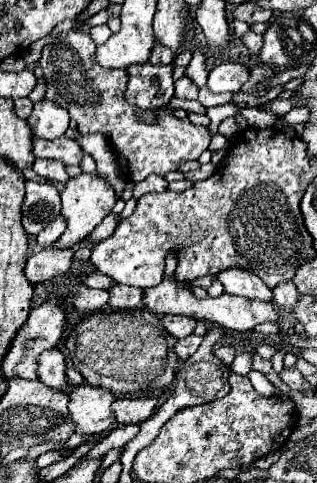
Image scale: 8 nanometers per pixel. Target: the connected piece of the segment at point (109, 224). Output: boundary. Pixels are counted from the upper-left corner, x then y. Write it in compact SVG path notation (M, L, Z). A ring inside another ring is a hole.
M109 213L97 227L95 227L95 231L87 237L87 243L89 241L93 241L93 243L97 243L101 237L109 237L113 231L115 231L115 227L117 227L117 223L121 221L121 217L119 215L115 215L115 213Z

